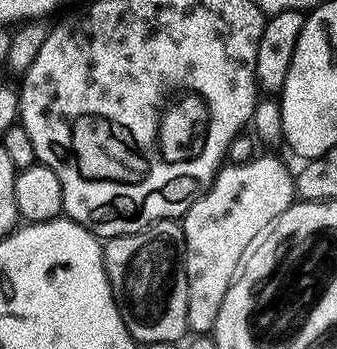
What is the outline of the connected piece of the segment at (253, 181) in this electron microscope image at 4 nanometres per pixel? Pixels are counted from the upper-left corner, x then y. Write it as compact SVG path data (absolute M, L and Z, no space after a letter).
M257 154L242 164L226 163L213 179L213 185L187 209L183 227L190 333L212 333L223 298L227 298L227 290L233 285L247 253L273 221L294 203L294 173L289 173L288 166L279 157Z

